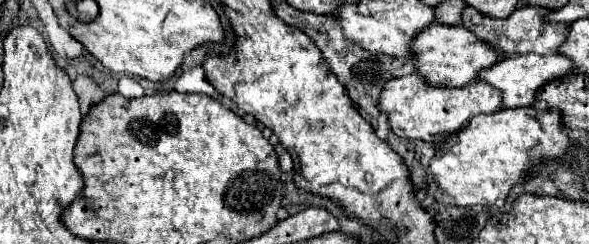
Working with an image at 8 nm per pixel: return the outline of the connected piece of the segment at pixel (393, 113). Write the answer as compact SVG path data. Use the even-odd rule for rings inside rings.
M413 73L387 81L379 95L377 107L383 113L387 113L389 125L395 135L403 139L423 139L423 141L439 143L439 139L463 129L475 115L499 111L501 93L497 93L497 89L491 89L491 85L483 81L471 81L471 85L457 89L433 87L427 85L421 75Z

